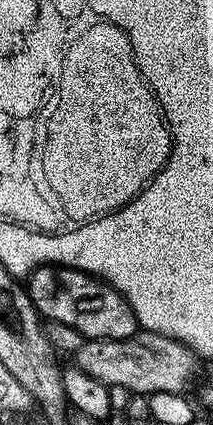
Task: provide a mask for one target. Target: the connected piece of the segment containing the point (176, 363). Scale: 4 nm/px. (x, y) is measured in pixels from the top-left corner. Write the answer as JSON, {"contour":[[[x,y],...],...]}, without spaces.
{"contour":[[[139,331],[130,338],[117,341],[85,340],[74,355],[74,363],[86,371],[86,375],[94,375],[94,379],[103,385],[126,387],[132,394],[158,391],[187,394],[196,377],[196,361],[197,353],[181,341],[147,331]]]}

